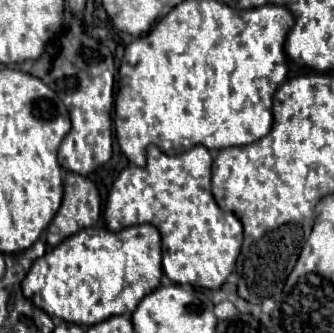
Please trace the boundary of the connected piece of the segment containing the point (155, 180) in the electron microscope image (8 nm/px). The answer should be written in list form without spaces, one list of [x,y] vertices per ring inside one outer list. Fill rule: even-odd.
[[[157,146],[147,148],[147,166],[127,166],[113,182],[107,206],[107,228],[119,232],[135,224],[153,224],[161,232],[162,267],[175,284],[221,288],[235,268],[243,244],[241,222],[223,212],[211,194],[213,158],[205,146],[167,156]]]

